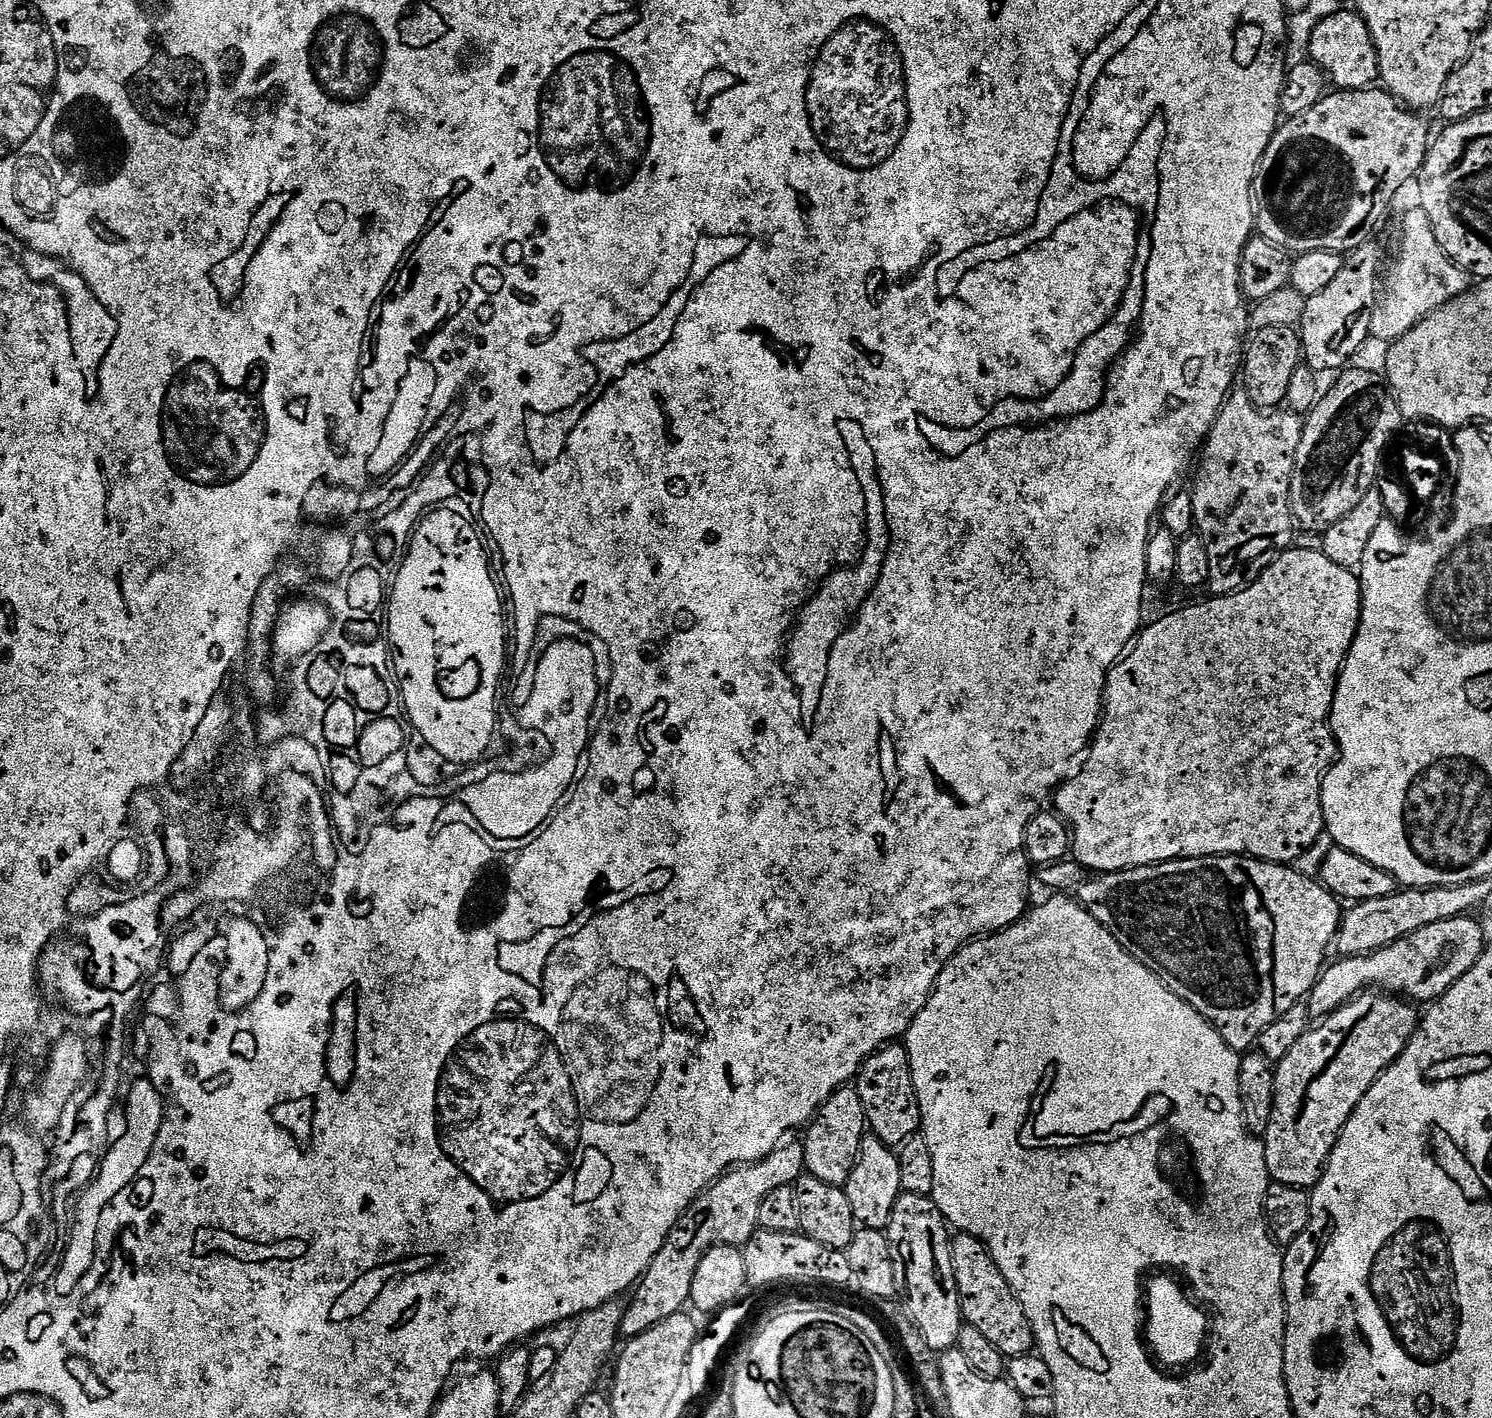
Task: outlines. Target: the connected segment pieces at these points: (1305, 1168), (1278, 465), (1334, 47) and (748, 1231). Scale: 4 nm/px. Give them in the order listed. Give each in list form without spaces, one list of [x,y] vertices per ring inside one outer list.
[[[1368,990],[1356,997],[1354,1000],[1343,1004],[1338,1011],[1331,1012],[1329,1016],[1323,1017],[1317,1026],[1309,1027],[1306,1034],[1302,1034],[1302,1038],[1298,1038],[1296,1043],[1290,1050],[1290,1054],[1286,1054],[1286,1058],[1282,1058],[1276,1064],[1276,1097],[1274,1098],[1274,1110],[1270,1118],[1270,1126],[1265,1130],[1262,1137],[1264,1149],[1266,1150],[1266,1166],[1268,1167],[1269,1177],[1275,1183],[1285,1184],[1286,1186],[1294,1186],[1311,1190],[1324,1176],[1324,1167],[1328,1164],[1328,1156],[1332,1152],[1332,1147],[1336,1144],[1340,1132],[1346,1126],[1346,1122],[1350,1118],[1352,1111],[1358,1106],[1358,1102],[1362,1102],[1362,1098],[1370,1090],[1370,1086],[1374,1086],[1376,1079],[1392,1065],[1397,1058],[1404,1053],[1404,1047],[1412,1041],[1412,1036],[1416,1033],[1418,1027],[1418,1012],[1416,1016],[1415,1003],[1409,1002],[1407,999],[1401,998],[1396,994],[1385,994],[1380,990]]]
[[[1243,390],[1233,391],[1221,406],[1220,417],[1210,430],[1195,469],[1196,489],[1192,488],[1190,492],[1195,531],[1209,551],[1211,574],[1206,586],[1211,595],[1228,595],[1248,587],[1279,558],[1281,552],[1293,547],[1292,535],[1298,528],[1292,514],[1292,475],[1303,433],[1304,420],[1297,413],[1261,410]]]
[[[1339,10],[1330,14],[1324,21],[1318,22],[1308,48],[1311,62],[1324,70],[1327,79],[1333,85],[1336,83],[1337,89],[1345,92],[1357,92],[1373,87],[1380,80],[1380,63],[1374,38],[1359,11],[1351,11]]]
[[[788,1142],[756,1164],[745,1164],[739,1168],[733,1168],[730,1172],[725,1172],[715,1184],[709,1186],[684,1211],[680,1221],[676,1223],[674,1230],[666,1238],[662,1250],[658,1250],[652,1264],[635,1285],[634,1293],[636,1292],[636,1294],[633,1296],[632,1302],[629,1305],[627,1304],[623,1322],[620,1324],[621,1337],[641,1336],[646,1330],[658,1326],[666,1318],[683,1313],[686,1305],[691,1301],[694,1274],[698,1274],[698,1262],[702,1262],[704,1255],[720,1244],[729,1244],[731,1248],[743,1249],[744,1245],[750,1242],[750,1238],[756,1235],[760,1228],[758,1213],[762,1210],[762,1202],[766,1202],[766,1194],[774,1194],[774,1190],[778,1190],[787,1184],[795,1185],[796,1181],[805,1175],[805,1172],[803,1143],[791,1144],[791,1142]]]

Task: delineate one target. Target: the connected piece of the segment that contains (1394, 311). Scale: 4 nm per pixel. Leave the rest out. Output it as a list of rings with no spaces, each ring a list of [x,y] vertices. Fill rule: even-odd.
[[[1413,206],[1404,216],[1404,229],[1400,232],[1400,253],[1392,264],[1392,273],[1387,273],[1376,309],[1370,316],[1370,336],[1373,341],[1401,340],[1418,322],[1422,322],[1434,310],[1446,306],[1454,298],[1467,292],[1470,287],[1468,273],[1460,269],[1438,246],[1434,238],[1434,226],[1426,218],[1426,210]]]

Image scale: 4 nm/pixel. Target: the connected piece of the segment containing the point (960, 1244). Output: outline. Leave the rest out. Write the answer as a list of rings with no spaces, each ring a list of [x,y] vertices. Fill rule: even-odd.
[[[953,1235],[952,1261],[965,1321],[971,1327],[982,1330],[982,1334],[986,1334],[986,1338],[990,1338],[990,1342],[998,1346],[1004,1357],[1029,1355],[1036,1348],[1036,1336],[1032,1333],[1032,1327],[1018,1298],[1012,1293],[1012,1287],[988,1253],[988,1247],[973,1236]]]

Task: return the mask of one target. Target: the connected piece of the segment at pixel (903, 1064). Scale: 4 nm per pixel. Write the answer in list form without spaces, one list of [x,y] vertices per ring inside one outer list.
[[[893,1042],[879,1048],[860,1068],[860,1075],[854,1081],[856,1093],[862,1098],[866,1110],[868,1128],[889,1146],[903,1146],[921,1131],[920,1107],[908,1065],[908,1049],[903,1043]]]

